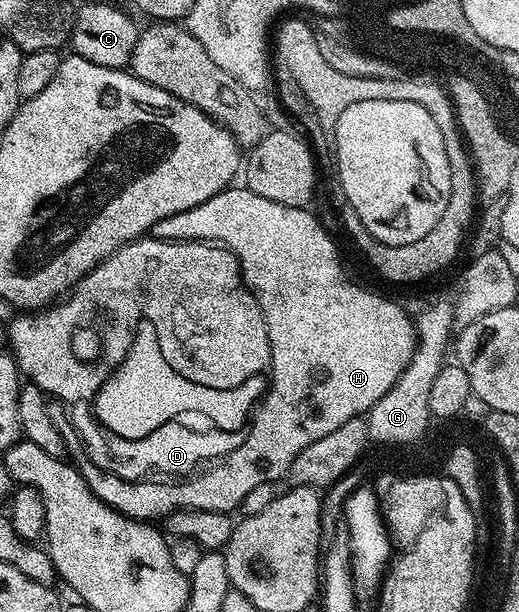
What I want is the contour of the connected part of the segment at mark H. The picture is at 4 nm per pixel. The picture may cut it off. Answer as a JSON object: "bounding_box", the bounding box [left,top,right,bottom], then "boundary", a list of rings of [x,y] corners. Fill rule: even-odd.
{"bounding_box":[148,185,417,512],"boundary":[[[230,185],[224,191],[215,193],[215,197],[203,201],[203,205],[195,205],[195,209],[187,209],[183,213],[174,213],[172,217],[163,217],[163,221],[155,221],[155,225],[151,225],[148,238],[159,241],[192,239],[202,243],[215,243],[228,249],[237,258],[237,262],[241,264],[241,275],[245,278],[245,286],[253,292],[253,296],[257,298],[259,309],[263,313],[263,321],[267,325],[273,358],[277,359],[277,379],[273,379],[273,395],[269,395],[269,403],[265,403],[265,407],[261,407],[261,415],[257,415],[257,427],[253,427],[253,436],[239,451],[241,461],[249,461],[249,465],[241,467],[239,469],[241,475],[235,477],[233,481],[229,481],[219,493],[213,493],[211,499],[205,499],[205,501],[195,499],[193,503],[187,503],[187,505],[183,503],[183,511],[236,512],[241,506],[243,497],[247,497],[247,493],[251,493],[251,489],[255,489],[255,485],[276,484],[277,478],[280,475],[282,478],[288,472],[291,461],[295,461],[295,457],[299,453],[303,453],[303,449],[307,449],[307,445],[315,445],[315,441],[319,441],[319,437],[327,437],[327,433],[339,429],[339,425],[343,425],[343,421],[351,421],[368,413],[375,405],[375,401],[379,401],[379,397],[383,397],[383,393],[387,393],[391,389],[391,385],[395,385],[395,381],[399,381],[403,369],[407,369],[413,352],[417,350],[417,329],[411,315],[409,319],[408,313],[399,304],[392,303],[391,300],[384,299],[383,296],[376,295],[373,291],[364,291],[359,284],[352,283],[345,276],[332,237],[325,232],[324,225],[311,212],[312,210],[304,207],[288,207],[287,205],[279,205],[275,201],[267,201],[267,197],[259,197],[244,185]]]}

